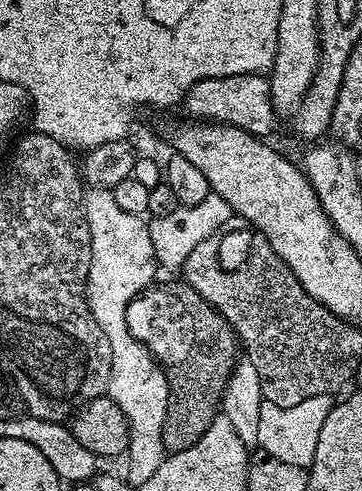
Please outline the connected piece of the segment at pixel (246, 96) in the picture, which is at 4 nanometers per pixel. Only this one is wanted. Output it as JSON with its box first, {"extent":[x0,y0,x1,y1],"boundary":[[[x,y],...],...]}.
{"extent":[184,73,276,138],"boundary":[[[257,73],[248,75],[228,75],[198,81],[184,95],[184,105],[191,118],[217,121],[223,125],[235,125],[254,136],[265,138],[270,124],[276,118],[276,110],[270,101],[270,82]]]}

